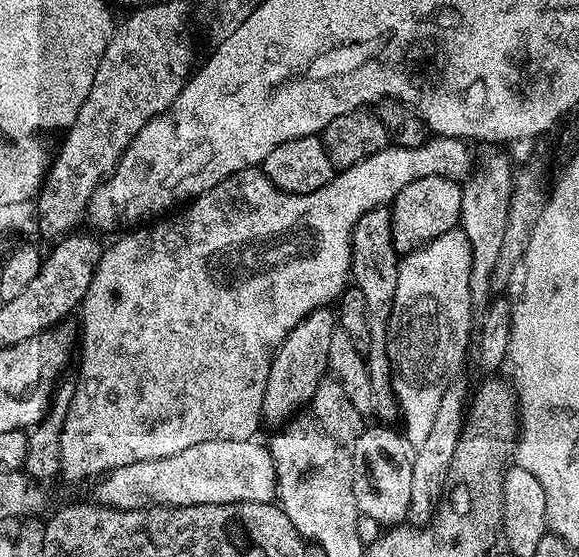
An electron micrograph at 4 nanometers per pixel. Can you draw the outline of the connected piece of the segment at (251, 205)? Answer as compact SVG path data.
M445 135L428 137L417 148L389 145L378 153L368 155L362 161L343 168L339 173L333 174L325 187L305 195L291 195L288 191L278 189L268 180L263 170L240 171L237 175L232 175L214 185L214 189L204 191L183 209L177 210L171 216L172 223L152 221L124 233L117 243L112 243L109 247L107 244L100 252L100 260L84 294L84 301L78 308L80 376L72 387L72 400L61 429L59 474L63 477L65 475L68 479L84 479L87 475L103 477L122 465L134 465L138 461L154 461L158 457L170 457L173 453L182 453L182 449L190 449L190 445L202 445L202 441L252 439L255 431L262 427L262 397L272 368L272 356L280 348L280 342L287 337L290 329L294 329L294 325L298 325L298 321L302 321L302 317L306 317L319 307L331 304L331 299L332 302L339 300L349 282L352 233L358 217L362 217L375 207L391 204L396 195L402 193L406 185L410 185L410 181L435 175L457 181L467 180L473 170L472 155L468 152L468 147L469 144L465 140Z

